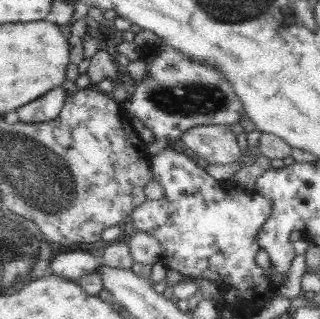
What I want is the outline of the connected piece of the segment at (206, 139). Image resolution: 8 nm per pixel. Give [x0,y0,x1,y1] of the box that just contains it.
[179,125,245,165]

